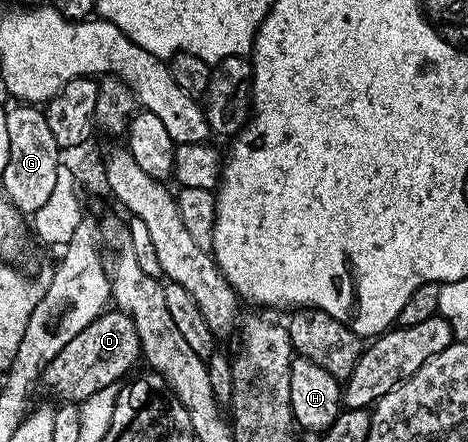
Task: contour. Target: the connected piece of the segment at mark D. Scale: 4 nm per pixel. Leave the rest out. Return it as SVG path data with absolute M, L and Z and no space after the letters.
M107 309L102 312L88 329L84 329L52 361L48 361L42 370L41 386L46 386L54 395L59 395L62 403L81 405L92 393L100 393L100 389L108 389L117 384L117 379L125 380L131 374L134 362L139 362L142 354L140 337L136 333L136 325L132 325L132 317L123 311Z

